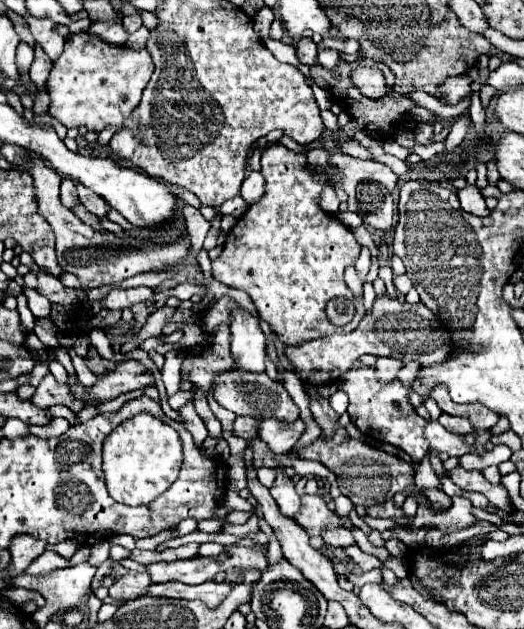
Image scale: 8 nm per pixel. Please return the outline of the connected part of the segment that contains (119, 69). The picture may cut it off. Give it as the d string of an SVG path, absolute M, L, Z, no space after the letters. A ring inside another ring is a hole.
M90 33L70 35L62 57L54 63L46 81L52 97L50 115L66 127L84 125L98 133L108 125L122 129L124 121L138 107L152 71L154 63L146 49L136 51L122 45L110 45Z

